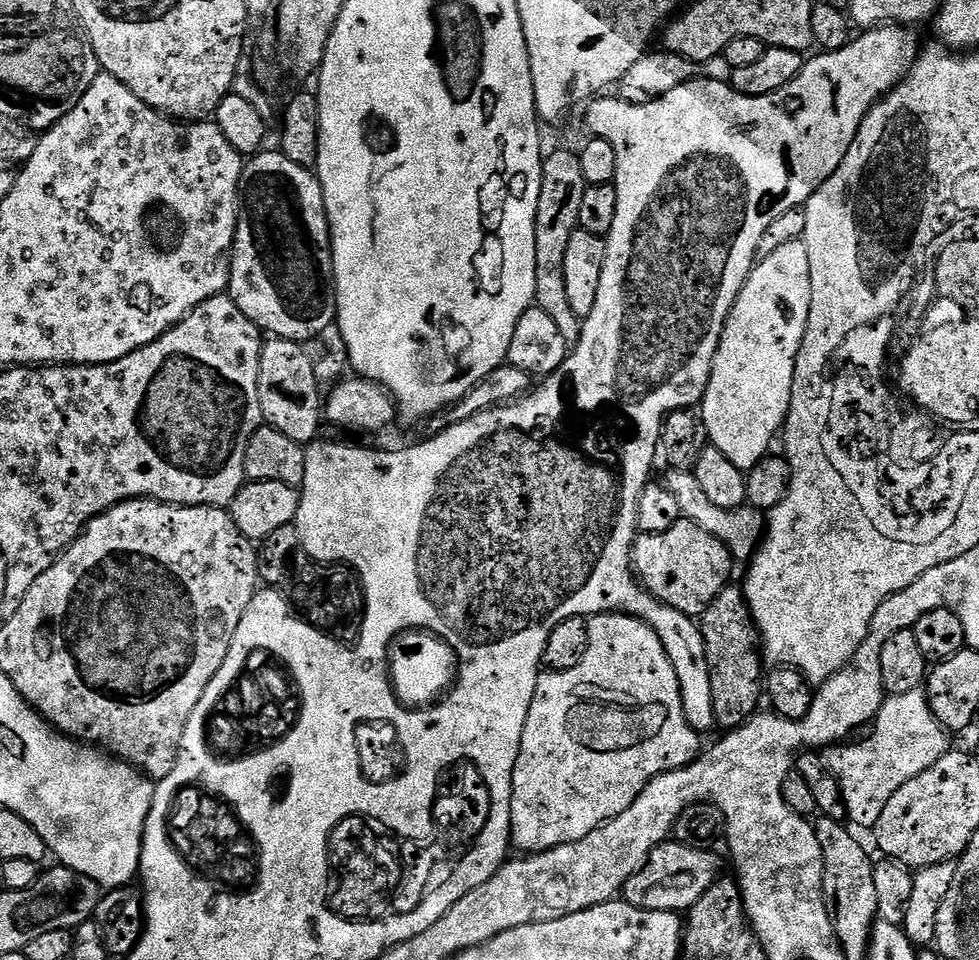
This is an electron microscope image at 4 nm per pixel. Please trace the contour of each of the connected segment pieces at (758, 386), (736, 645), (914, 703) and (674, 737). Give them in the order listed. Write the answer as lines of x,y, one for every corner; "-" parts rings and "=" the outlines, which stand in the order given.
803,239
778,246
770,258
760,260
748,275
734,306
724,323
722,338
714,354
708,389
702,401
702,419
711,447
722,450
734,466
745,470
769,455
772,439
781,435
784,420
790,410
794,366
806,322
810,318
810,254
=
743,587
723,588
718,598
714,598
714,602
710,602
708,609
698,617
698,623
706,642
706,662
710,666
710,691
714,697
716,728
740,728
761,707
762,677
766,672
760,632
756,629
756,619
748,608
=
923,687
910,690
910,694
888,696
871,725
868,739
837,747
836,757
830,760
840,783
848,820
857,829
875,829
878,818
882,818
882,810
886,810
886,802
890,802
910,778
918,778
922,770
930,770
938,758
949,752
948,739
949,733
930,710
=
606,612
603,616
594,616
588,620
588,633
590,642
586,650
586,658
582,658
582,662
578,662
578,666
561,672
541,671
540,677
536,680
534,702
530,702
530,714
526,714
526,726
522,730
518,762
514,766
512,775
512,801
510,802
511,847
513,849
521,848
519,851
524,854
545,852
551,848
586,838
586,834
590,834
595,828
605,824
607,820
612,820
618,814
622,814
622,810
626,810
626,806
630,806
634,802
634,798
638,798
638,794
642,794
642,790
655,776
661,776
664,772
673,772
675,768
686,767
702,752
702,747
700,748
701,733
694,731
684,717
680,685
676,682
674,666
669,662
658,634
654,634
650,625
643,624
635,616
625,616
619,612

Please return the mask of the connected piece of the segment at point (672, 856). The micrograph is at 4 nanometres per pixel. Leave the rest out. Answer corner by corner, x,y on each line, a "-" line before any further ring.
665,842
648,855
644,865
624,883
623,899
648,910
687,913
718,879
715,851

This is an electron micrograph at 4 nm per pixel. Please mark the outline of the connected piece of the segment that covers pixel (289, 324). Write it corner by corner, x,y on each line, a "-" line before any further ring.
261,150
255,153
245,163
244,173
240,179
240,217
236,223
236,233
234,234
232,251
228,261
228,286
226,292
227,295
232,297
232,300
238,306
238,310
242,310
242,314
246,314
246,318
250,318
250,322
254,322
260,327
261,333
282,340
312,342
320,338
320,335
328,327
331,329
336,323
336,283
334,282
332,239
330,238
330,226
328,225
328,215
326,214
326,202
322,194
320,178
313,169
303,168
296,165
295,162
290,162
290,158
286,158
284,153
279,150
268,151

